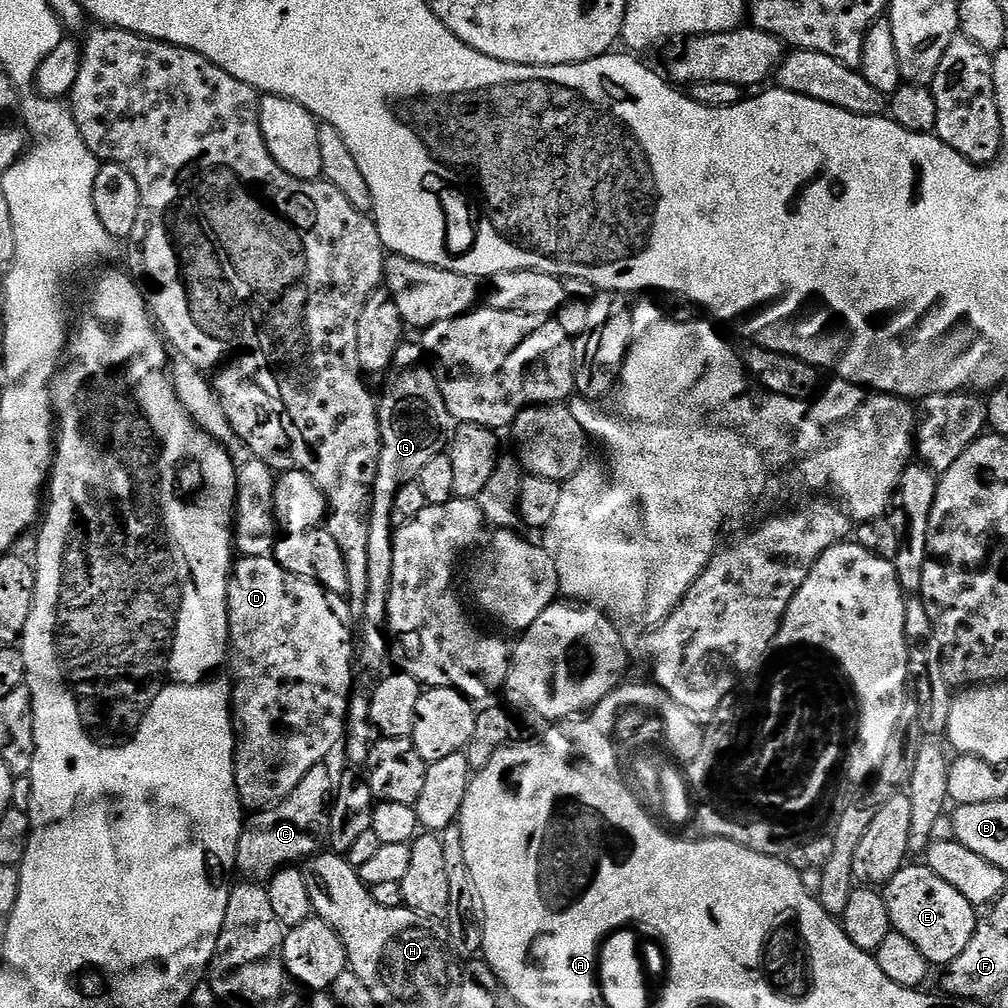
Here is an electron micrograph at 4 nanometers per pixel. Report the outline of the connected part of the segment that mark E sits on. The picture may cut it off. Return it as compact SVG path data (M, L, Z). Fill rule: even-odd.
M906 866L901 872L894 874L890 883L883 885L882 895L886 902L886 910L890 910L890 922L898 934L910 938L910 942L914 942L914 946L922 950L929 965L947 966L954 962L954 958L958 958L958 954L962 954L962 950L966 950L966 946L970 946L970 938L974 938L976 933L977 909L966 898L962 898L962 894L958 894L958 890L950 886L950 882L942 882L942 878L938 878L938 874L934 874L931 868L912 867Z

